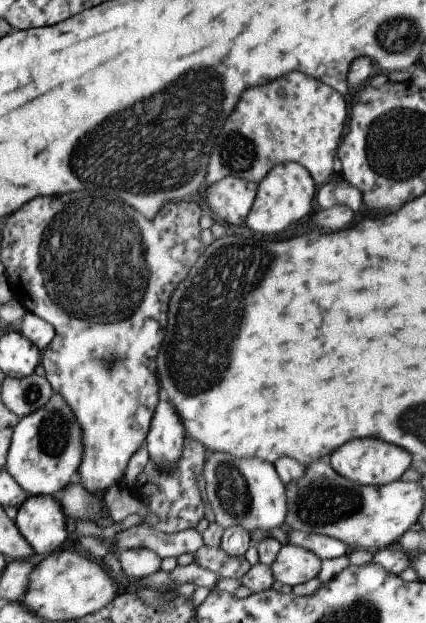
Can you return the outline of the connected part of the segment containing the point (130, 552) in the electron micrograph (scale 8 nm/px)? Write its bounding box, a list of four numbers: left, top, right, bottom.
[117,548,162,579]

